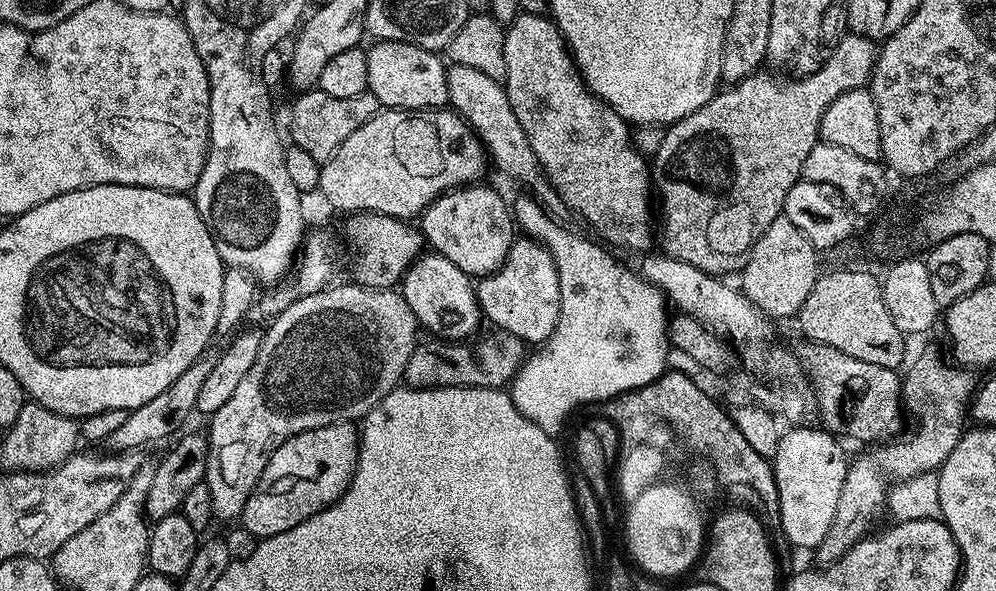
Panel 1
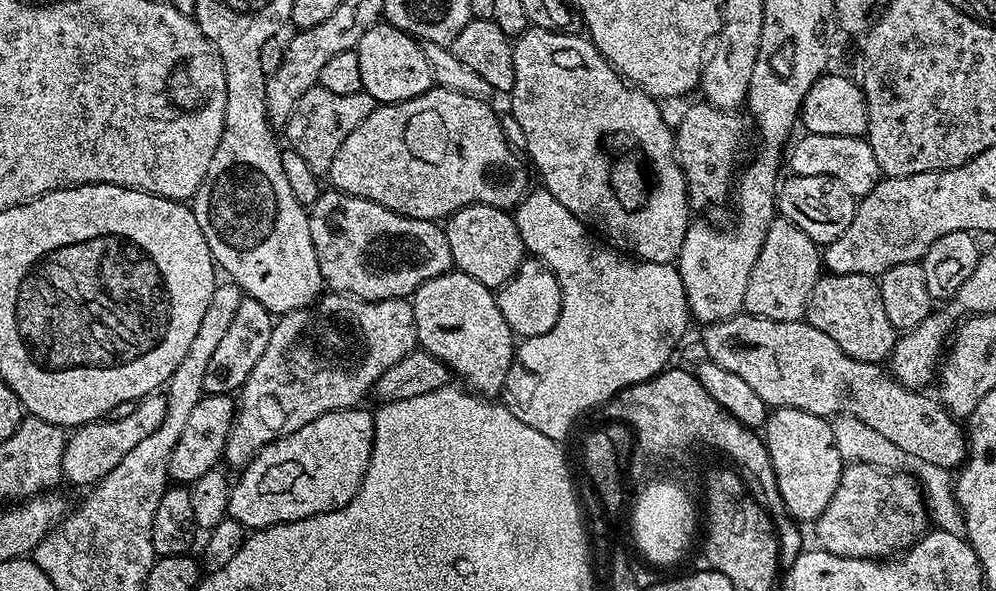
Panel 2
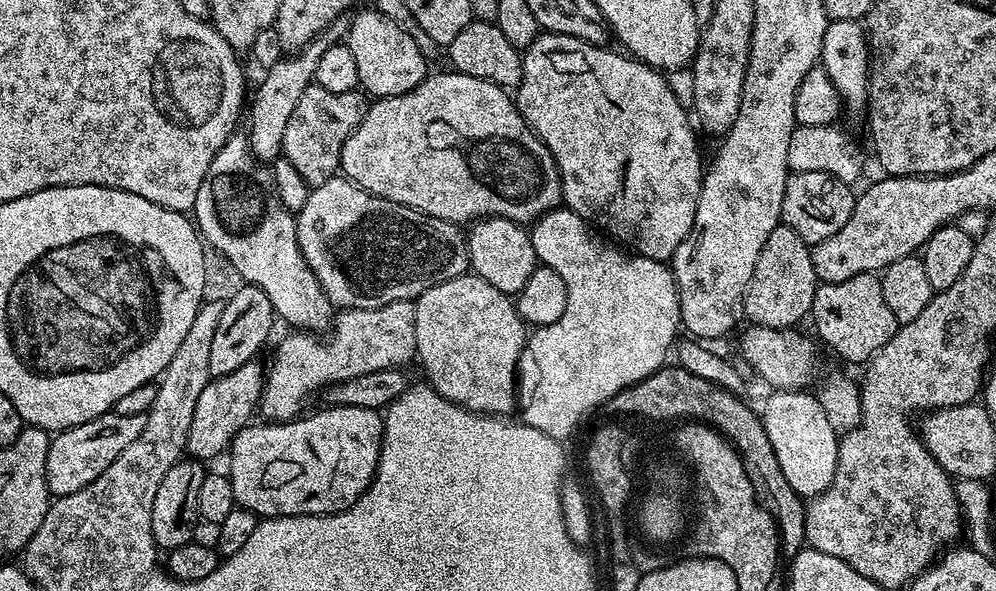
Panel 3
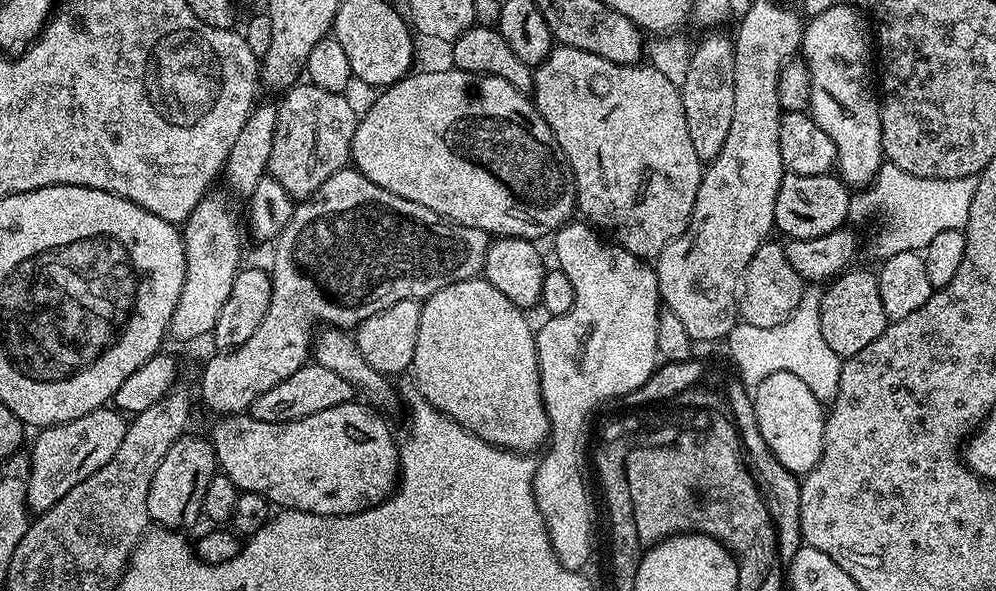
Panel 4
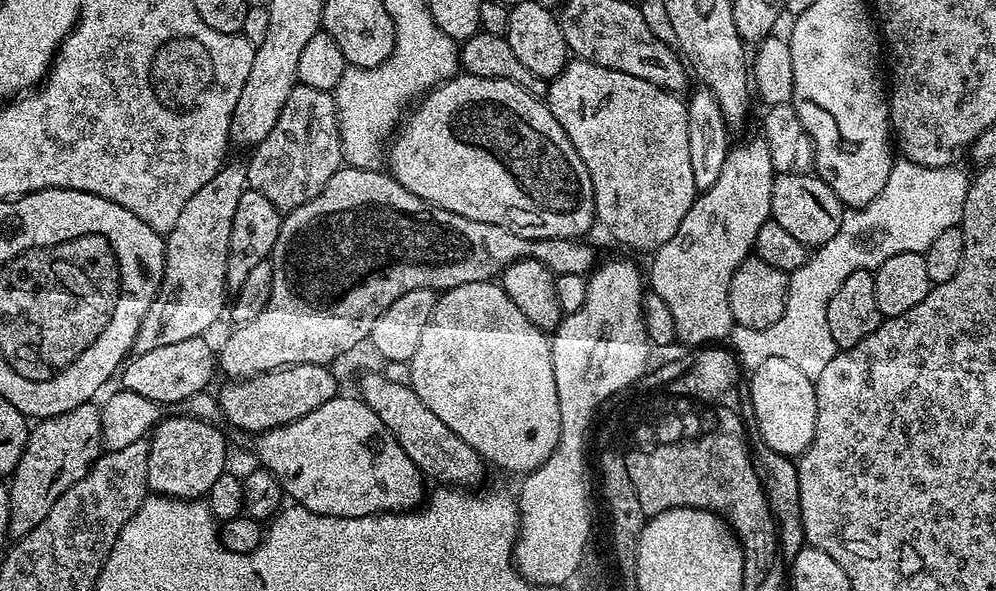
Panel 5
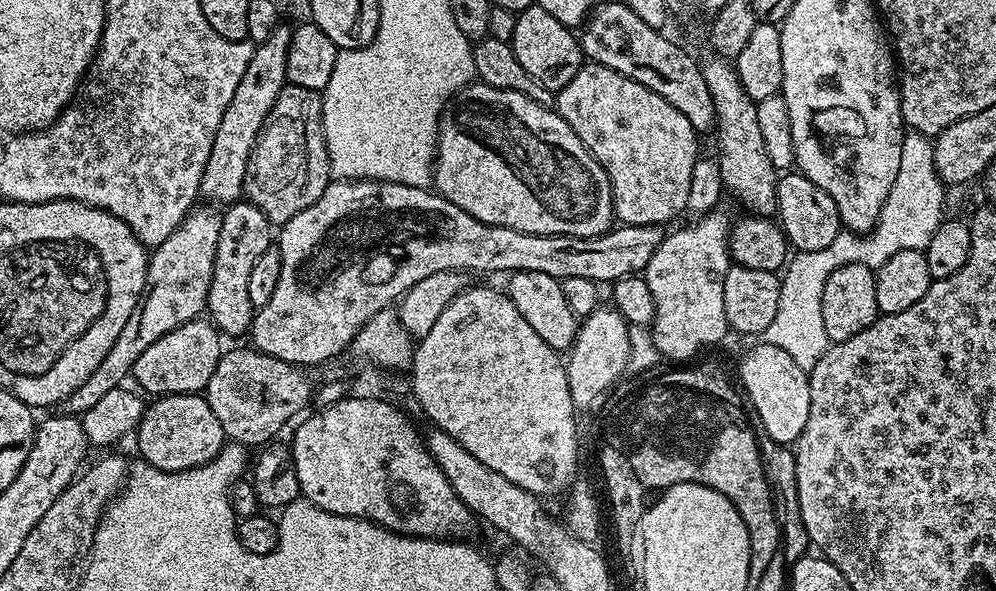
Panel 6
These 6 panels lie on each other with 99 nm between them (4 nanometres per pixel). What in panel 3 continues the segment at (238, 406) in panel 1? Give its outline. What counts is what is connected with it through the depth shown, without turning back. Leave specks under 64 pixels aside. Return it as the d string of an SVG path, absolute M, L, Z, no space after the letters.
M395 300L377 308L343 309L327 333L328 341L303 330L292 330L289 333L277 346L272 356L272 365L267 365L264 390L260 393L258 412L268 422L297 419L305 411L304 403L311 392L319 393L339 380L354 380L362 374L374 374L374 370L400 368L408 359L413 359L416 356L416 306L411 300Z

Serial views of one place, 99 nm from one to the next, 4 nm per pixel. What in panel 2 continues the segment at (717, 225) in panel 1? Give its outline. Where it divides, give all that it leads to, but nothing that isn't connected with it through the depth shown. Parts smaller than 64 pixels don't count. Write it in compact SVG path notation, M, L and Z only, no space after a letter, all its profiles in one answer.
M707 102L699 103L688 107L686 118L682 118L679 128L674 132L676 154L684 172L684 180L688 183L688 203L693 209L716 204L720 196L727 192L729 195L737 171L736 155L744 140L744 124L736 114L723 108L713 108Z

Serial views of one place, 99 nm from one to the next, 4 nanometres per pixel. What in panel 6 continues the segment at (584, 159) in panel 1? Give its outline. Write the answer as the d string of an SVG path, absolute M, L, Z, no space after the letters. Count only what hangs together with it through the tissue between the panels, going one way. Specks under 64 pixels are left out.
M588 62L578 70L578 74L574 74L574 78L570 82L566 82L566 86L562 91L556 93L554 108L555 111L559 112L564 121L572 127L578 139L587 146L592 157L606 170L606 174L610 178L610 186L612 187L612 201L616 211L615 219L621 225L633 224L634 226L642 226L643 224L658 224L664 226L667 225L667 220L672 220L676 215L681 215L684 212L686 198L690 194L690 174L694 174L694 162L698 158L698 152L696 152L698 133L694 126L686 120L685 115L681 111L676 110L670 102L666 102L661 95L647 89L646 86L636 82L633 78L623 76L604 65Z

